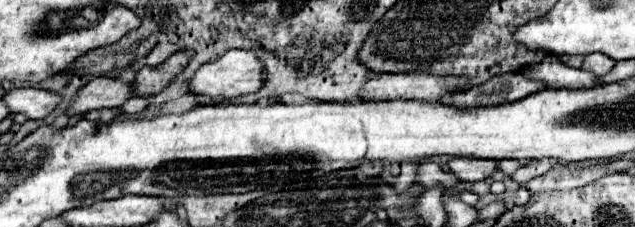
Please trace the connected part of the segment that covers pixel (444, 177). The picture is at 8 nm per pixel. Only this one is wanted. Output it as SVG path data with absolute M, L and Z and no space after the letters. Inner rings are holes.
M425 161L423 165L419 165L415 181L425 187L443 187L443 189L455 189L463 183L455 173L443 171L441 167L437 167L437 163L431 163L431 161Z

